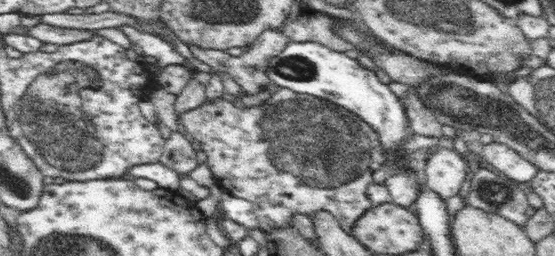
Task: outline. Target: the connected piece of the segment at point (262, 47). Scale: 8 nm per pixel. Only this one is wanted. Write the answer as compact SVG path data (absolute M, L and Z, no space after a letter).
M282 28L269 29L264 31L258 36L258 39L240 56L232 56L224 49L204 49L195 47L194 44L186 44L188 51L190 51L192 57L206 63L211 68L218 72L229 73L242 88L242 91L246 91L246 96L256 95L262 93L262 89L271 83L266 76L266 63L270 57L278 55L285 47L290 43L291 39L282 32Z

